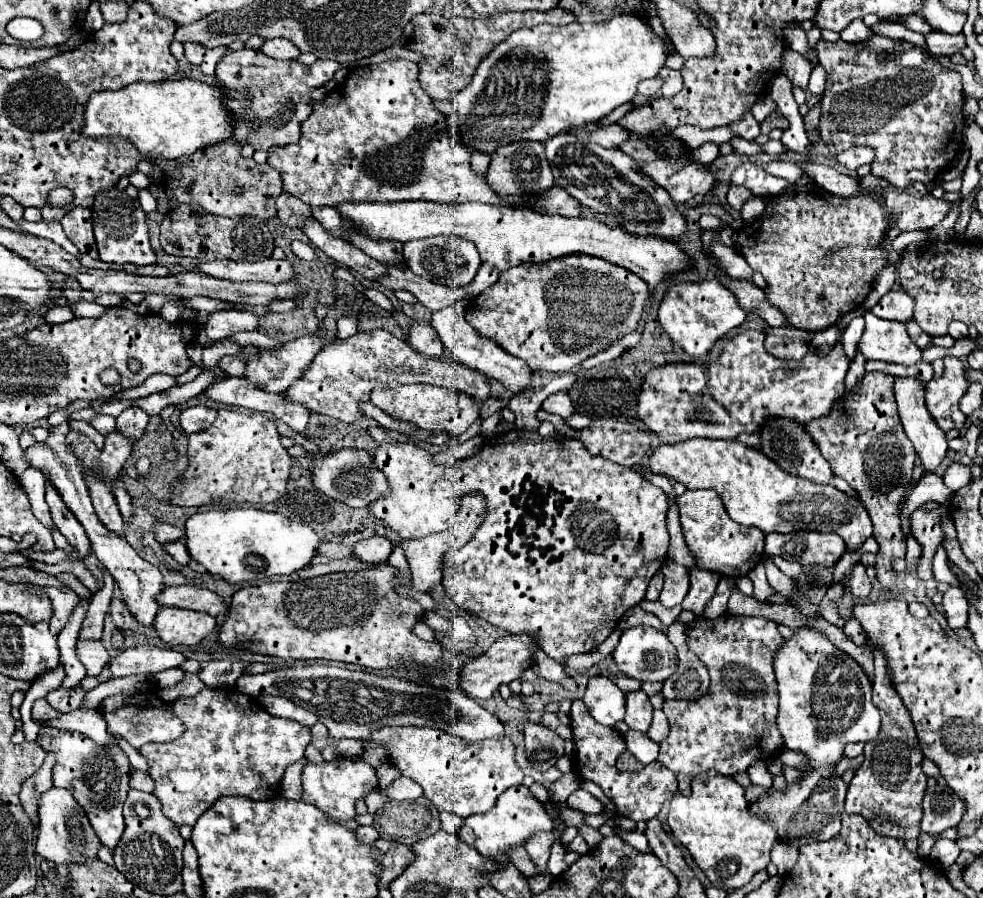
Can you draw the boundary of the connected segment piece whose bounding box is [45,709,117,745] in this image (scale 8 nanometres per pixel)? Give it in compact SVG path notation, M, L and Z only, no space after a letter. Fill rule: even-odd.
M75 709L71 713L65 713L63 717L55 719L55 723L45 723L45 725L63 729L63 731L79 731L99 745L117 743L107 733L107 721L103 719L103 715L97 709Z

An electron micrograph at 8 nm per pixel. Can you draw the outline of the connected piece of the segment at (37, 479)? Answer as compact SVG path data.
M29 467L19 477L19 483L21 483L21 487L25 489L25 493L29 497L31 511L37 517L37 521L43 523L47 529L53 529L53 521L51 521L51 515L49 515L49 507L45 503L45 475L39 469Z

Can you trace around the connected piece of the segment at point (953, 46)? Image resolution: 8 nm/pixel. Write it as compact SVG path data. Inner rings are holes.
M933 31L925 35L925 53L929 55L941 55L941 57L951 57L959 49L965 47L965 35L943 35L941 31Z

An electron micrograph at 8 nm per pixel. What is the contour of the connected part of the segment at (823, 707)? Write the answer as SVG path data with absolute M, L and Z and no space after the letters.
M797 629L791 639L775 653L775 675L779 683L779 713L777 725L783 735L785 747L809 757L807 765L797 767L801 779L797 783L787 783L785 791L769 789L769 793L761 795L755 803L749 803L749 813L759 817L761 821L769 823L775 831L779 841L801 847L815 841L827 841L841 831L841 813L847 793L847 783L837 775L835 765L843 757L843 749L847 743L867 743L879 735L879 709L871 701L871 683L859 663L851 659L847 653L839 651L823 633L811 629Z

